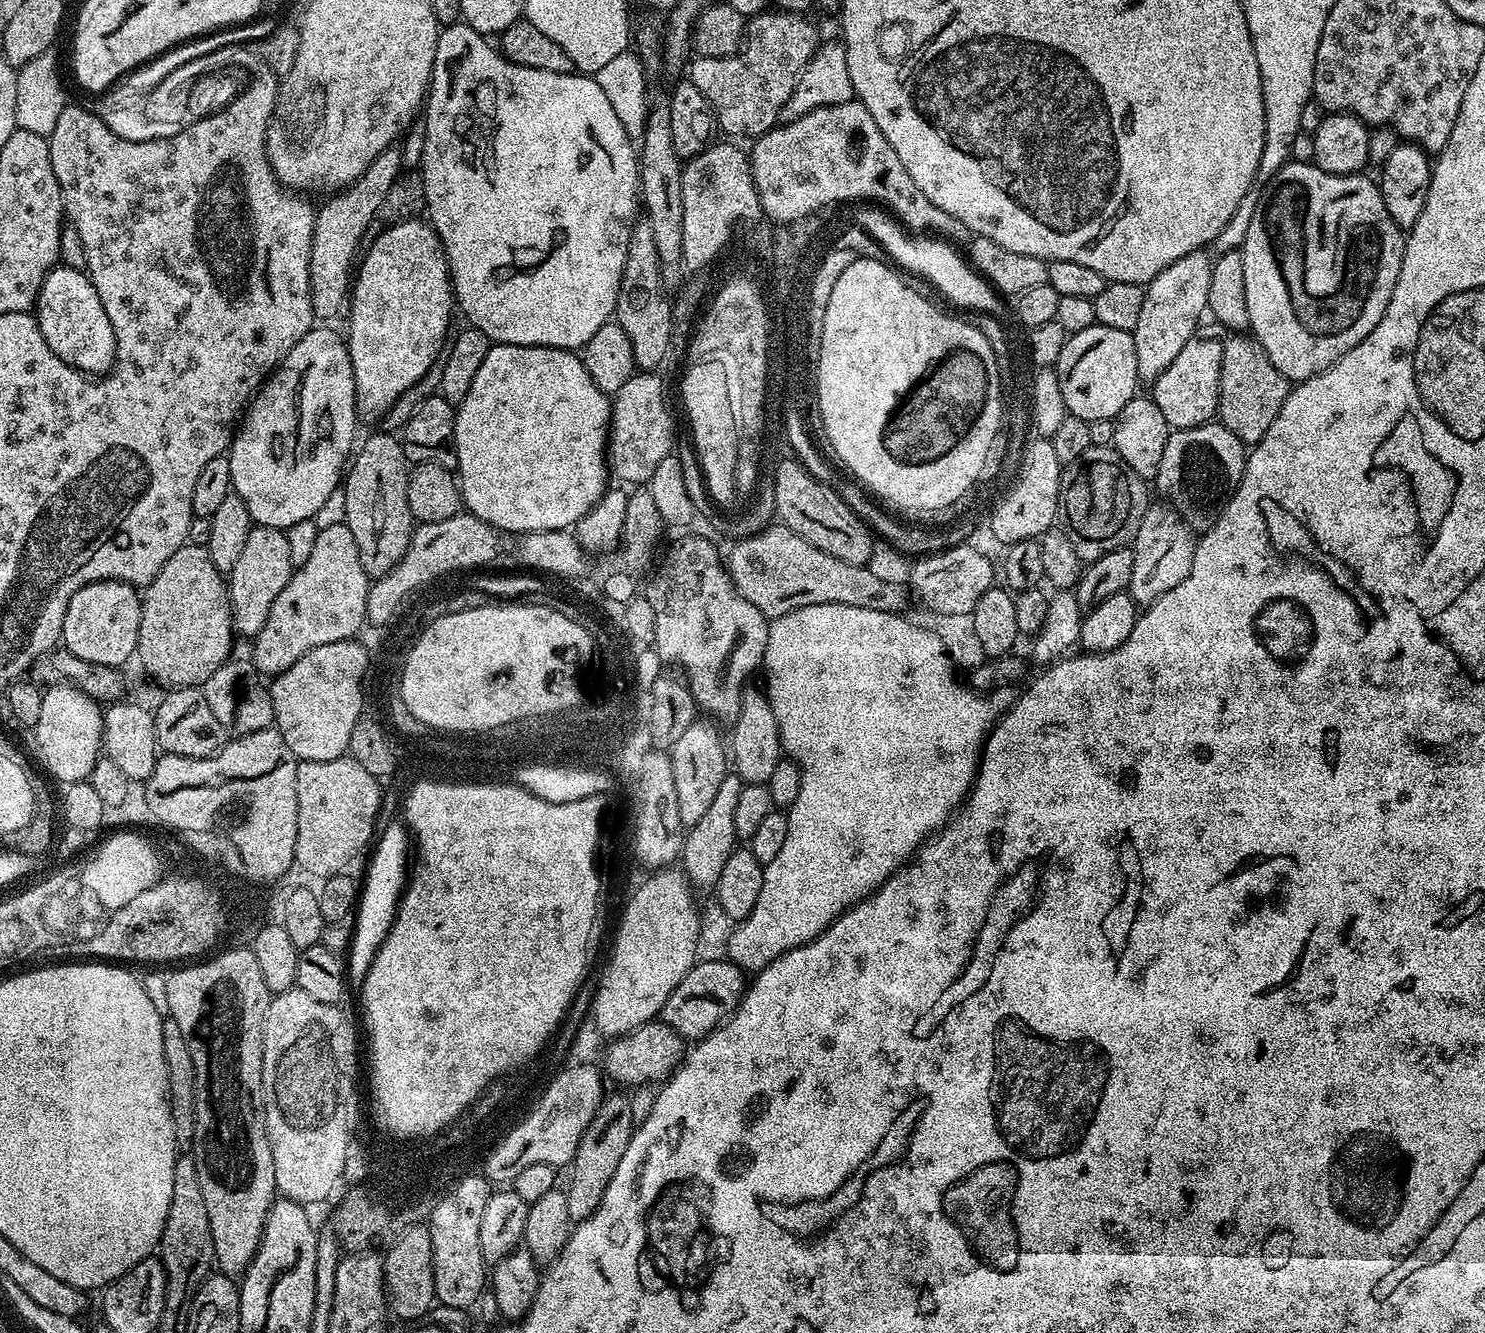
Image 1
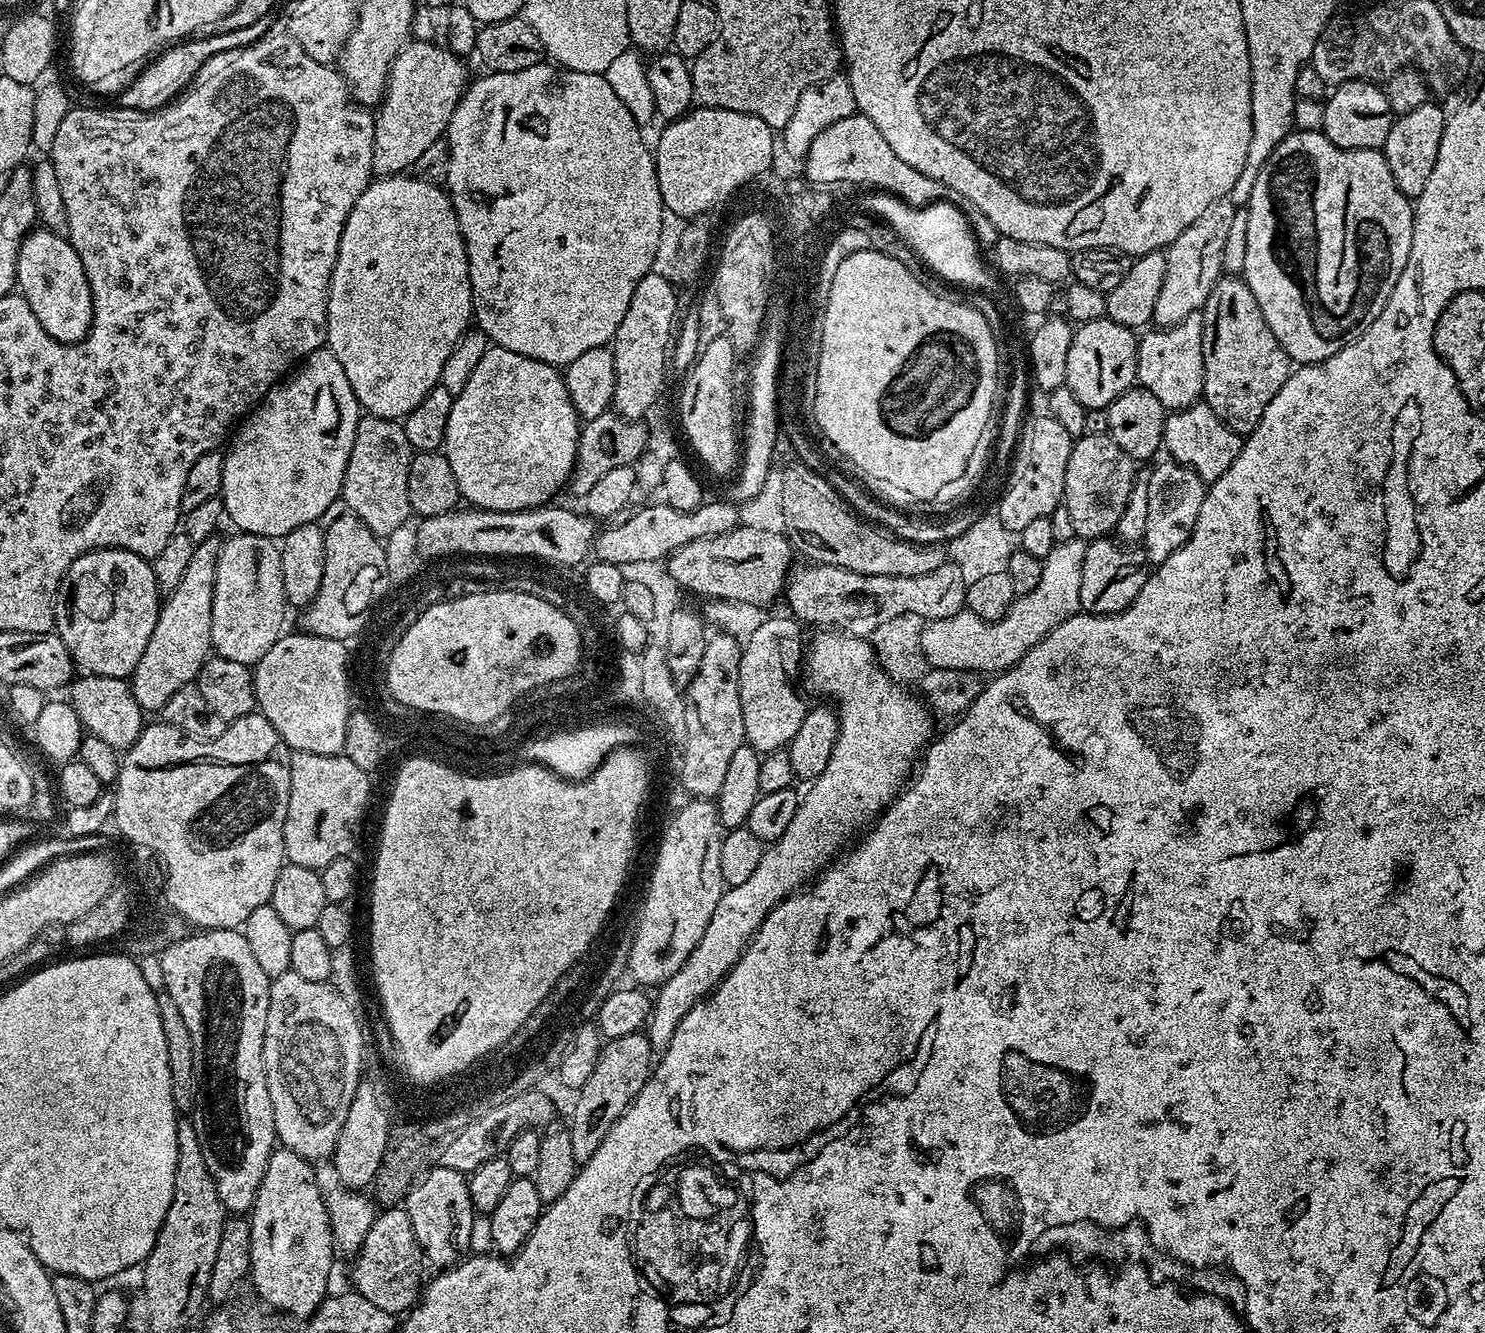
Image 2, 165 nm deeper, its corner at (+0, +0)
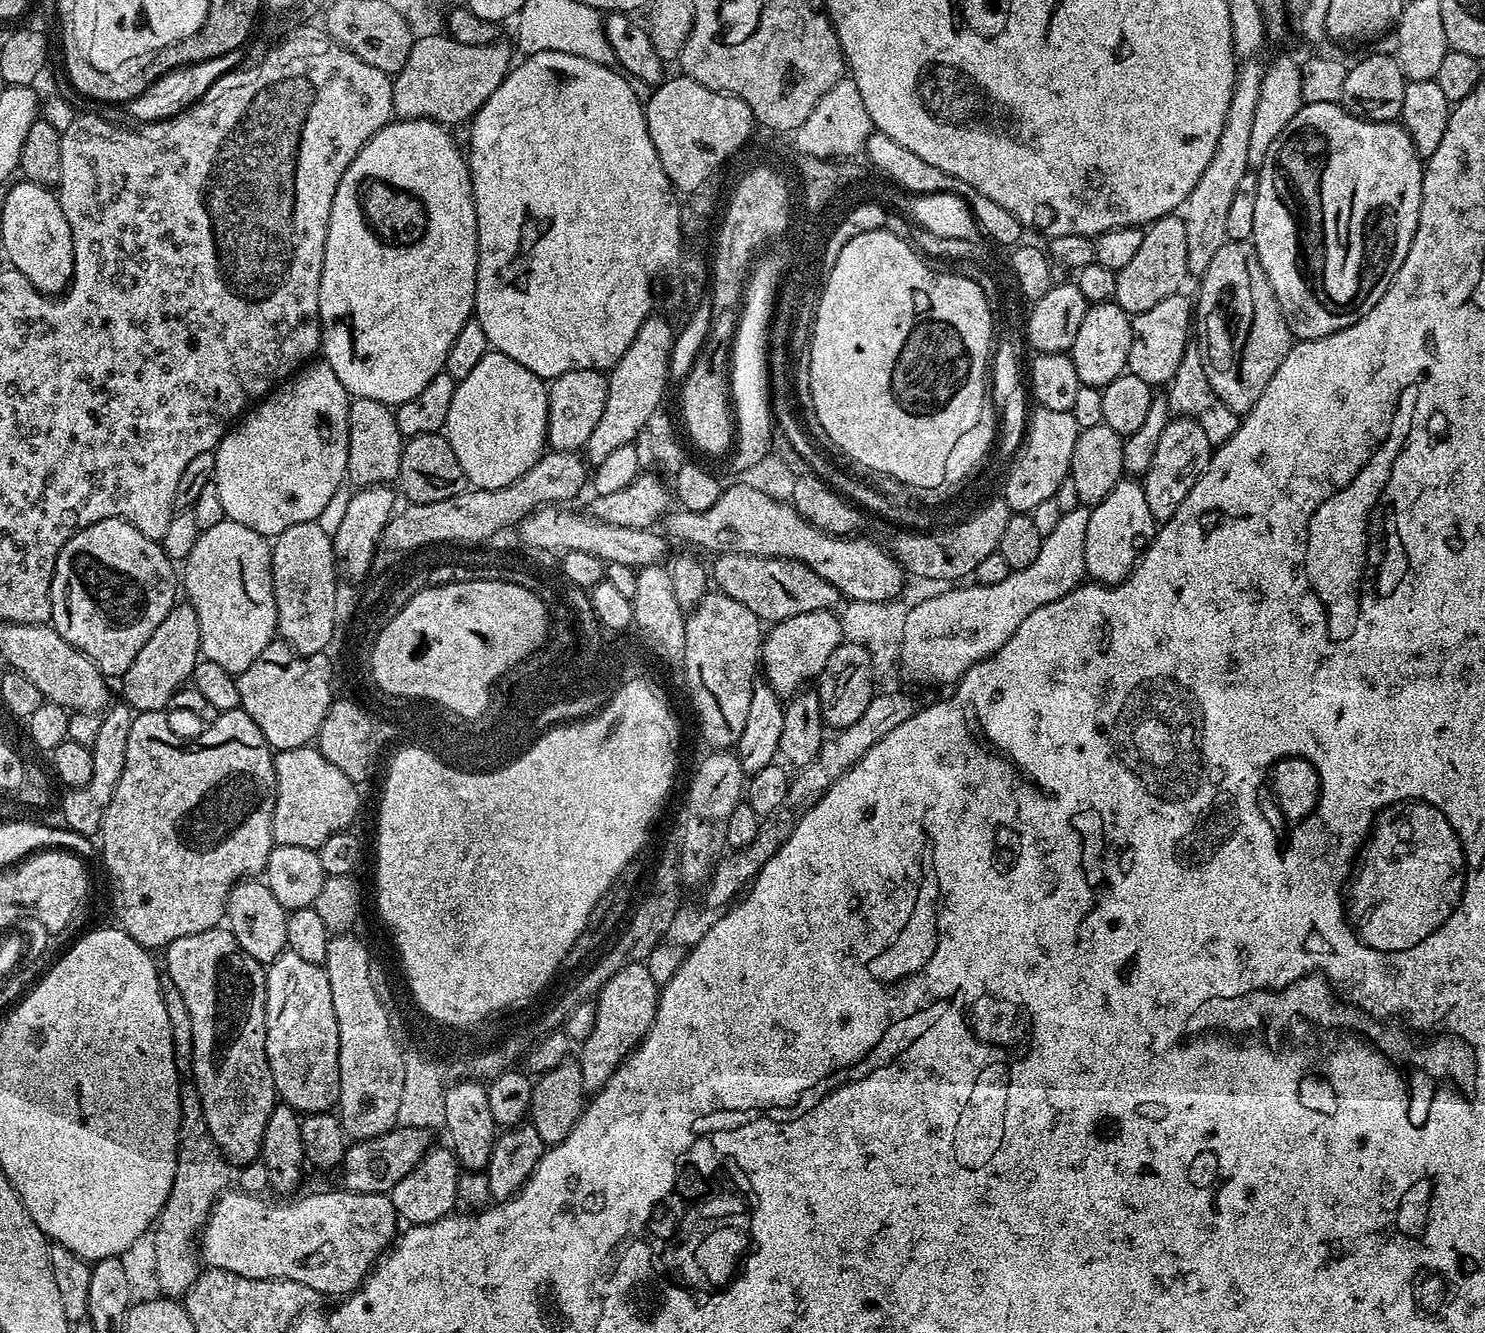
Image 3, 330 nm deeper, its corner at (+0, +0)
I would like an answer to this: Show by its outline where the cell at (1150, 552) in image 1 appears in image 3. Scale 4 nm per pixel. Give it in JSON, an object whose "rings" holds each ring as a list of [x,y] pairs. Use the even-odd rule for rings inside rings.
{"rings":[[[1189,416],[1169,419],[1166,430],[1162,430],[1162,442],[1158,442],[1158,450],[1154,450],[1154,462],[1150,462],[1150,470],[1146,470],[1142,477],[1147,505],[1156,522],[1170,519],[1178,506],[1186,502],[1186,494],[1190,494],[1194,482],[1198,482],[1201,474],[1208,469],[1213,451],[1214,445],[1206,438],[1198,422]]]}

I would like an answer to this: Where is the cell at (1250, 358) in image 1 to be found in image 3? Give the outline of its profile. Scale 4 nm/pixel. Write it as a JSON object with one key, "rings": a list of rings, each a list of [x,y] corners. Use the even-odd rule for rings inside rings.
{"rings":[[[1228,240],[1210,258],[1210,266],[1206,266],[1203,276],[1199,277],[1200,297],[1194,300],[1194,348],[1202,358],[1202,366],[1206,369],[1206,378],[1214,394],[1230,406],[1237,414],[1249,412],[1262,398],[1262,390],[1270,386],[1270,378],[1274,378],[1274,370],[1282,366],[1282,358],[1292,348],[1294,337],[1286,326],[1286,318],[1282,318],[1282,310],[1278,306],[1278,298],[1258,262],[1256,247],[1247,240]]]}

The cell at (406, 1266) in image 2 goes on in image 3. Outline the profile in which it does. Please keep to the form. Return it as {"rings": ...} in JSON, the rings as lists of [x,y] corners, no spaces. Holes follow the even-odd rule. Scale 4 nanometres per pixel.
{"rings":[[[226,1190],[216,1199],[208,1220],[204,1223],[204,1231],[198,1241],[198,1247],[203,1263],[210,1268],[230,1270],[230,1274],[242,1274],[242,1278],[262,1278],[263,1280],[293,1280],[302,1282],[302,1286],[312,1288],[320,1293],[321,1297],[336,1296],[335,1298],[347,1298],[363,1284],[368,1273],[376,1266],[377,1260],[392,1247],[398,1236],[398,1213],[391,1195],[379,1192],[378,1194],[362,1194],[361,1192],[312,1192],[309,1196],[297,1195],[295,1198],[276,1198],[280,1200],[267,1200],[269,1197],[254,1192],[241,1192],[239,1190]]]}

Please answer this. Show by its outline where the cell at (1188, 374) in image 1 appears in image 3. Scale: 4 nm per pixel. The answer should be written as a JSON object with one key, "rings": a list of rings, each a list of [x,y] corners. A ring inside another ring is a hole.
{"rings":[[[1184,294],[1162,298],[1142,314],[1131,317],[1132,341],[1128,355],[1127,371],[1133,372],[1142,382],[1153,386],[1166,386],[1178,370],[1184,353],[1190,348],[1190,329],[1194,324],[1194,304]]]}

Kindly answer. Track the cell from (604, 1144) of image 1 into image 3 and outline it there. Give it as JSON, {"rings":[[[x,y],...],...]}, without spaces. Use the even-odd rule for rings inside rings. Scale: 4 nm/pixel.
{"rings":[[[647,963],[630,964],[618,970],[595,997],[596,1021],[594,1030],[579,1045],[578,1063],[582,1070],[584,1091],[595,1094],[614,1074],[624,1057],[635,1050],[636,1045],[644,1039],[656,1017],[656,1007],[660,1001],[660,988],[650,978]]]}

